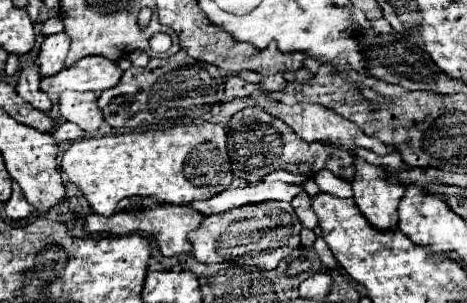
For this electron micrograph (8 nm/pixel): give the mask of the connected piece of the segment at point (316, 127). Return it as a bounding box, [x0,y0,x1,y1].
[250,91,394,155]

